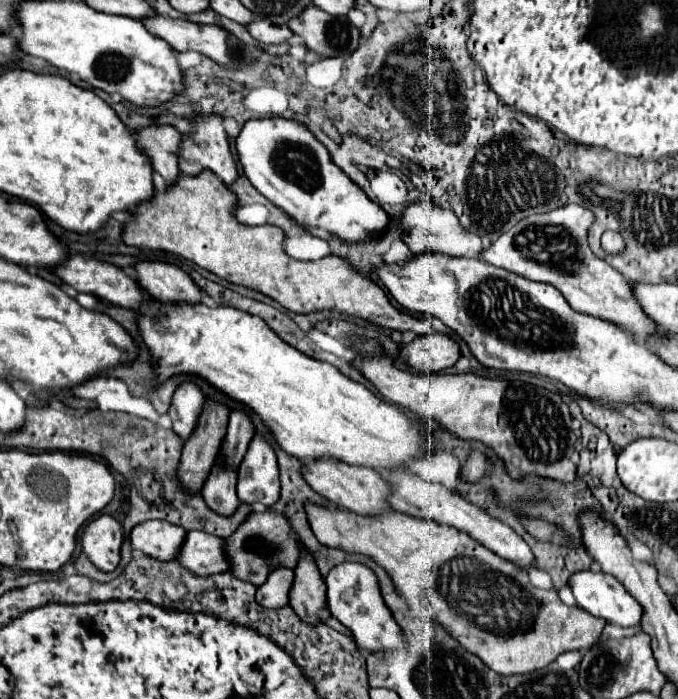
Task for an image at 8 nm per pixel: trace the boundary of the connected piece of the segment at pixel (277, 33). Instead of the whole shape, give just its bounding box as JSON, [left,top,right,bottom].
[247,17,293,43]

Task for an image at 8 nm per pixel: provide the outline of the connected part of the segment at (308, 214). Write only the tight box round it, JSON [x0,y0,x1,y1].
[237,119,389,243]

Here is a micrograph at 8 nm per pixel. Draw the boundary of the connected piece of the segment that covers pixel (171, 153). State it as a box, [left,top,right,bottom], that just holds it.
[137,125,183,185]

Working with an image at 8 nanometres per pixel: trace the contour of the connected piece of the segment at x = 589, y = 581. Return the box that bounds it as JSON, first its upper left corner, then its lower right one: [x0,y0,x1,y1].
[569,571,643,627]

